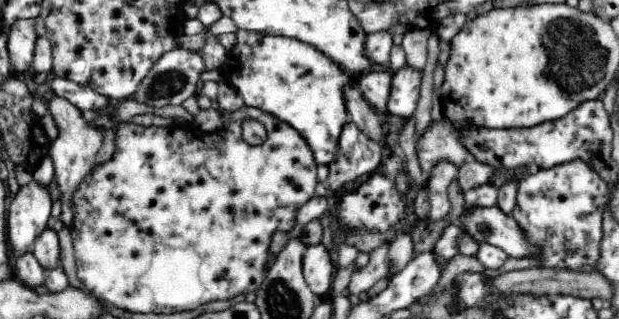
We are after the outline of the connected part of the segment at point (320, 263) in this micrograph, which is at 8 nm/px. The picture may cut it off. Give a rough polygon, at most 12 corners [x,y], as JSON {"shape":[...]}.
{"shape":[[307,246],[303,278],[319,299],[328,295],[335,258]]}

